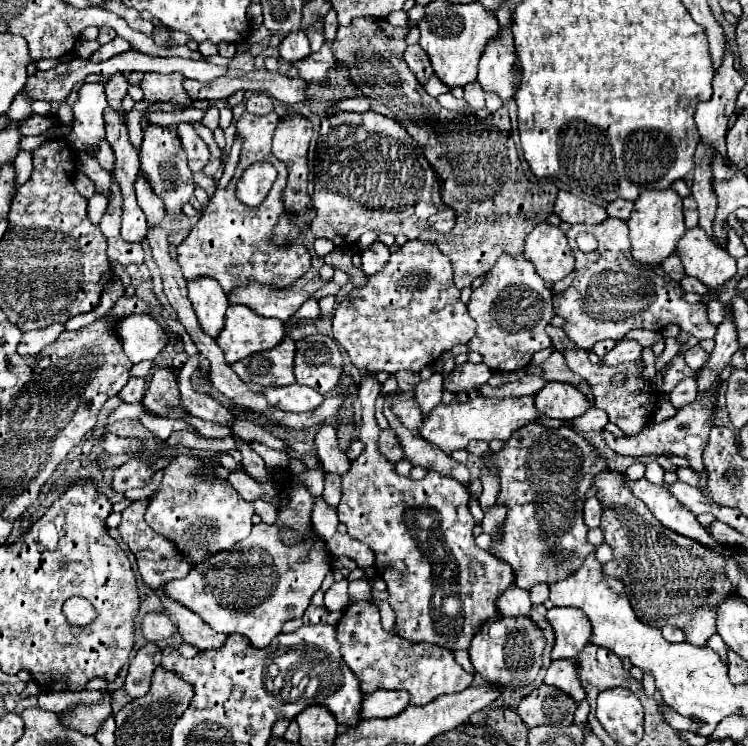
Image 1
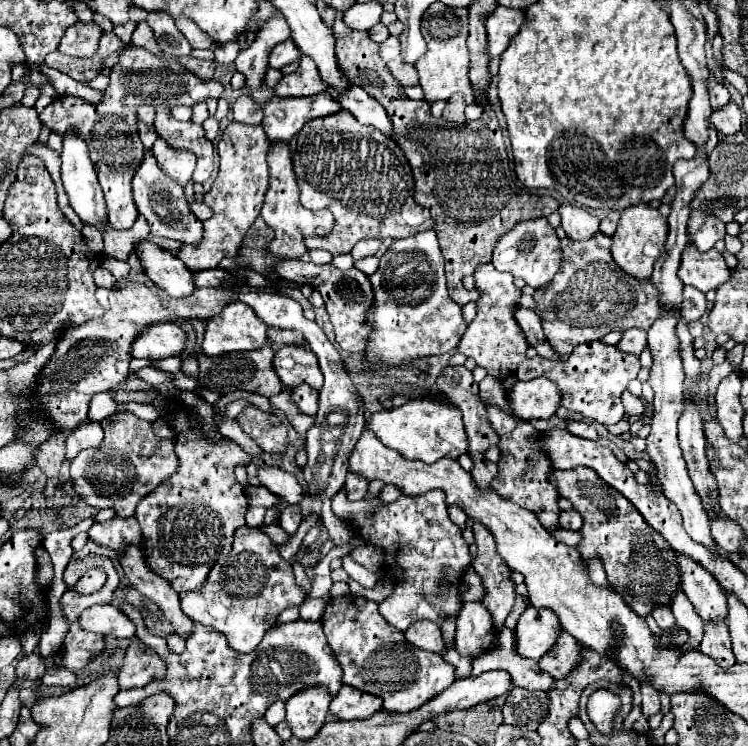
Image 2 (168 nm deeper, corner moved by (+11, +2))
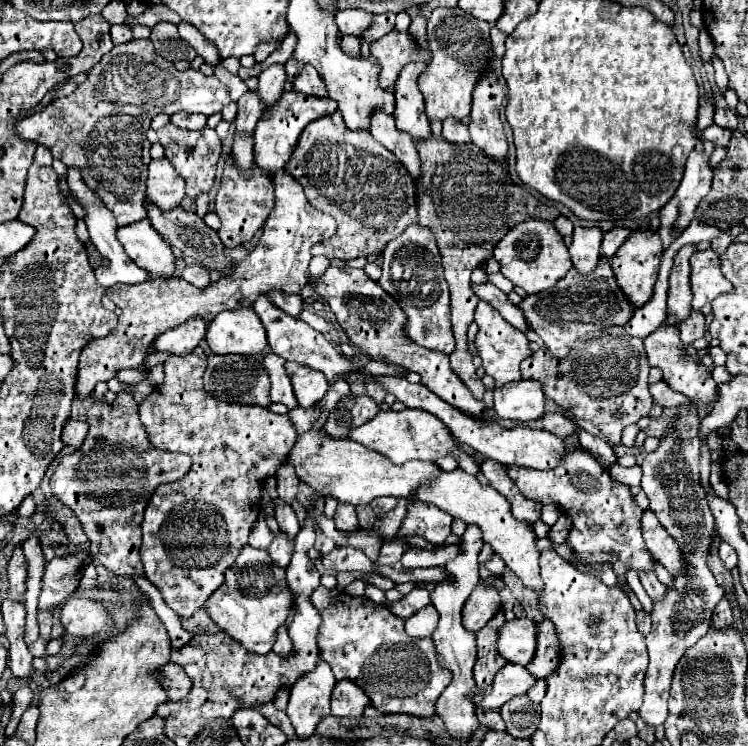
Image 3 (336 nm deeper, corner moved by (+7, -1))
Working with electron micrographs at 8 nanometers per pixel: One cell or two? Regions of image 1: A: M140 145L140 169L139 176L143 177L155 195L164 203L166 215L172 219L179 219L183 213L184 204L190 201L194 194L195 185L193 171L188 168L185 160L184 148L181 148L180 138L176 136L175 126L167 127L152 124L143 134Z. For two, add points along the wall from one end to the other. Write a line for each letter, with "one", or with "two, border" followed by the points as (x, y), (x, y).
A: one

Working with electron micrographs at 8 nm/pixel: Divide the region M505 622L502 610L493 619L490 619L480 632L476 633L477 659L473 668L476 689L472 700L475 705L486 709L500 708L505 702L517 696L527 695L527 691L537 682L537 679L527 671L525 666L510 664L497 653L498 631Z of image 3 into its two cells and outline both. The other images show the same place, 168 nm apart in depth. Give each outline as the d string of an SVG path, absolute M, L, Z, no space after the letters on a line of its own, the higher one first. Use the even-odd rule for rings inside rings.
M502 610L476 633L477 659L473 668L476 689L491 691L495 675L508 663L497 653L498 631L505 622Z
M507 663L495 675L491 691L475 689L472 700L482 708L500 708L517 696L527 695L536 682L525 666Z

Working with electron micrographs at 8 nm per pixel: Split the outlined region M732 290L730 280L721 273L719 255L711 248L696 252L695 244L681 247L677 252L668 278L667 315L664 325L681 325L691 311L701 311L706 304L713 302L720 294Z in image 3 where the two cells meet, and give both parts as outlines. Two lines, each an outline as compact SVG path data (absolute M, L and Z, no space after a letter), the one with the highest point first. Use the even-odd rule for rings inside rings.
M695 244L681 247L677 252L668 278L667 315L664 325L681 325L692 311L689 259L696 253Z
M711 248L696 252L689 259L690 285L692 289L692 311L701 311L720 294L732 290L730 280L721 273L719 255Z

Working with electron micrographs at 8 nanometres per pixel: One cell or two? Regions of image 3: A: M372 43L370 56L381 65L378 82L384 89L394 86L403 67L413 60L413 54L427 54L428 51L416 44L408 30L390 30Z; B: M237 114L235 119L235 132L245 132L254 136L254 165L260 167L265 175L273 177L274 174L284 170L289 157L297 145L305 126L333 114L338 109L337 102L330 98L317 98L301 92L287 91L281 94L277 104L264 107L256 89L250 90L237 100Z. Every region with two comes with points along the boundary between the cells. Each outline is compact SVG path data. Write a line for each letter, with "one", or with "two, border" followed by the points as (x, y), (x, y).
A: one
B: two, border (265, 108), (257, 120), (253, 131), (254, 135)

